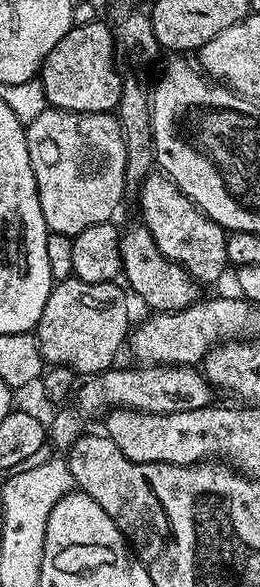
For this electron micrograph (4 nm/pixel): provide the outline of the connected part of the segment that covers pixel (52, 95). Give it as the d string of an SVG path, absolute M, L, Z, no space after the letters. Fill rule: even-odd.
M97 19L85 25L73 24L72 30L46 55L38 80L46 91L46 99L53 109L65 109L75 113L112 113L120 102L121 74L118 72L118 46L113 30Z

